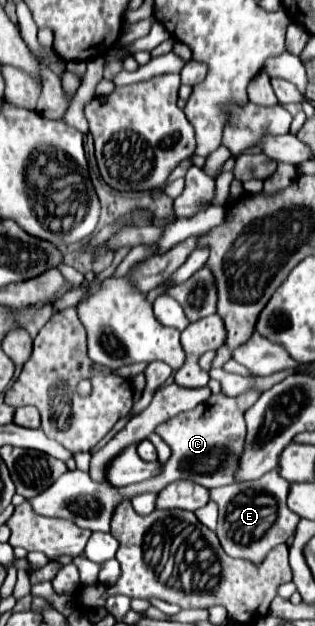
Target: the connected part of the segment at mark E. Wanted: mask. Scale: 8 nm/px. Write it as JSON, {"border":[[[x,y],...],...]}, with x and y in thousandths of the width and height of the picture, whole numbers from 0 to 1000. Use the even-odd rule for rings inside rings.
{"border":[[[879,751],[848,754],[829,767],[810,770],[759,770],[663,783],[663,796],[695,805],[695,837],[683,850],[708,879],[733,891],[784,891],[822,904],[822,898],[835,898],[835,891],[873,872],[905,869],[937,853],[949,824],[930,821],[905,805],[911,783],[917,770],[898,767]]]}

